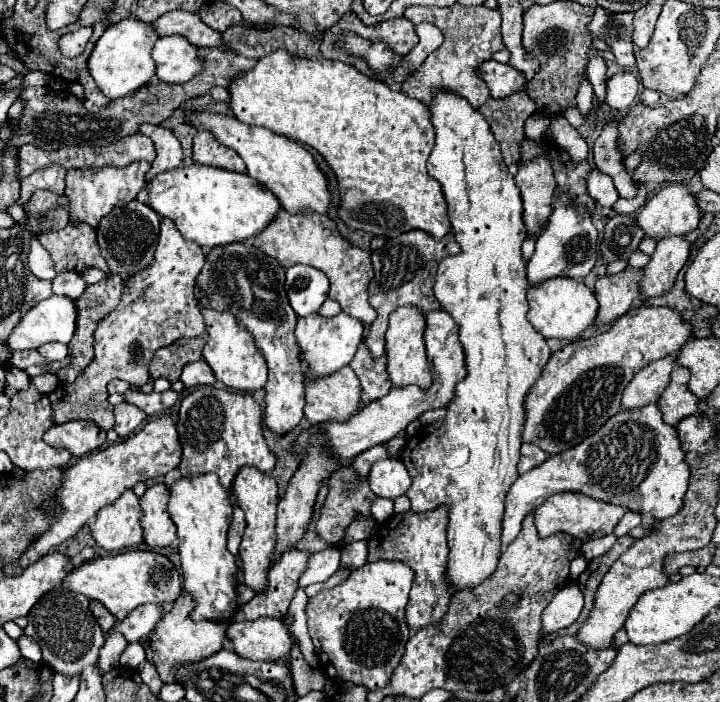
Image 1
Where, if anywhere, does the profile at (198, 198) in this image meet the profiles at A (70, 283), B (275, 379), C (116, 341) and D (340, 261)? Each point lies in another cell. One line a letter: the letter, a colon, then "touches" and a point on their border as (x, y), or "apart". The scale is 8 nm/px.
A: apart
B: touches (227, 244)
C: touches (180, 232)
D: touches (267, 224)

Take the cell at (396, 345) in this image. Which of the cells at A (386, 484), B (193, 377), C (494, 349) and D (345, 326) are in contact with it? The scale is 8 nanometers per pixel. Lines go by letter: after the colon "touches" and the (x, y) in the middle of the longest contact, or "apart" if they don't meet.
A: apart
B: apart
C: apart
D: apart

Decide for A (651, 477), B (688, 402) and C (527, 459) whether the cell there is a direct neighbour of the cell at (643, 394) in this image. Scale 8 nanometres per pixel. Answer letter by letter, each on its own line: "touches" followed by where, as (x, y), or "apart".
A: touches (639, 407)
B: touches (665, 385)
C: apart

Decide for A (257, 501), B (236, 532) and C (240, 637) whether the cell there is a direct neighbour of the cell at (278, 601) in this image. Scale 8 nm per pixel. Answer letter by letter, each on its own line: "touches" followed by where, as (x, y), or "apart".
A: touches (266, 580)
B: apart
C: touches (259, 617)

